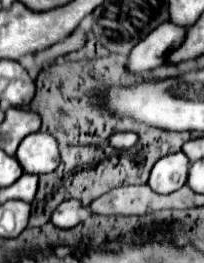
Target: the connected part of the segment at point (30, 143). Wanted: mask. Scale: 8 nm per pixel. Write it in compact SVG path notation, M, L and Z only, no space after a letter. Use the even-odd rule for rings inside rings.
M46 132L30 134L22 140L16 152L16 160L20 162L22 170L28 174L48 174L54 172L60 164L60 150L54 136Z

